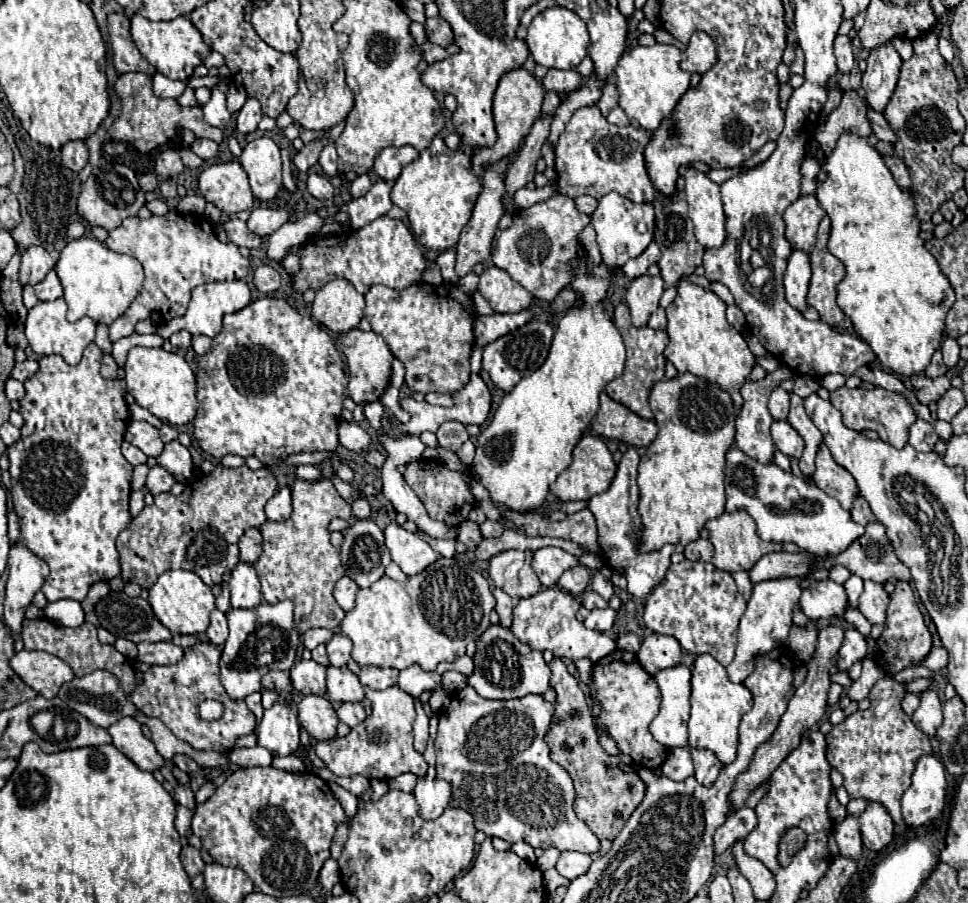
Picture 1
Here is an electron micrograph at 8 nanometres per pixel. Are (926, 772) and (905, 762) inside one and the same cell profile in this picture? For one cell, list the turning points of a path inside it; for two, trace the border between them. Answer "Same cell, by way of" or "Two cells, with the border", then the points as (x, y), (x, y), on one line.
Two cells, with the border (904, 825), (900, 798), (911, 786), (911, 777), (915, 772), (917, 761), (923, 755), (932, 754)

